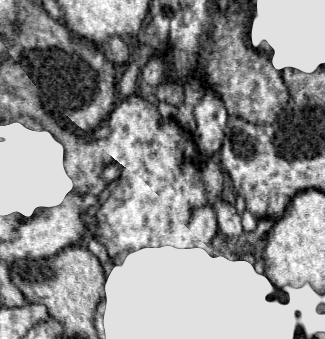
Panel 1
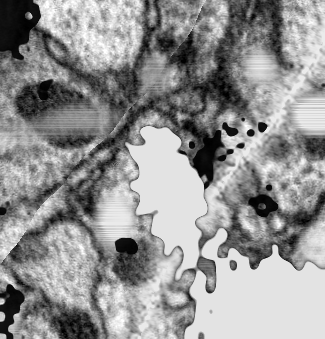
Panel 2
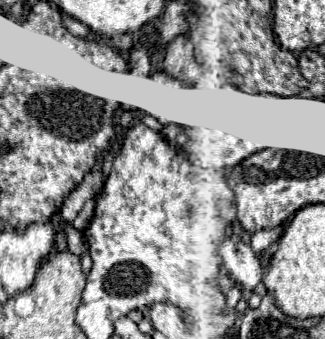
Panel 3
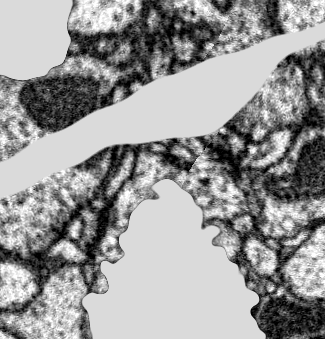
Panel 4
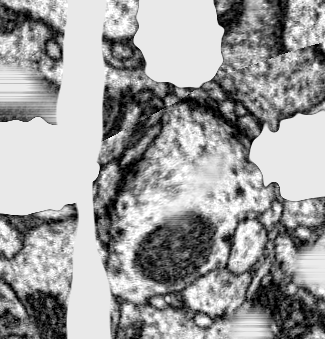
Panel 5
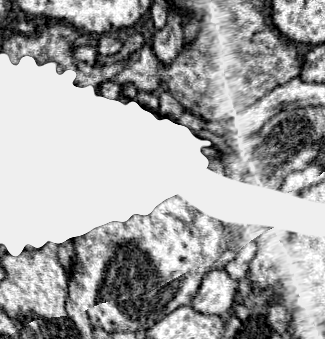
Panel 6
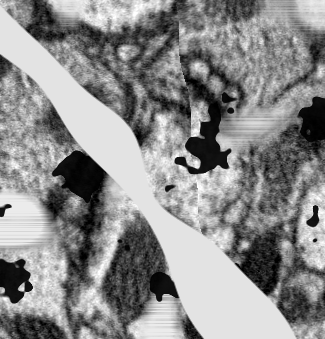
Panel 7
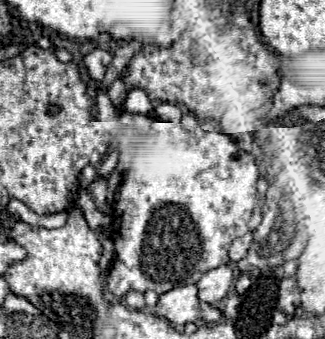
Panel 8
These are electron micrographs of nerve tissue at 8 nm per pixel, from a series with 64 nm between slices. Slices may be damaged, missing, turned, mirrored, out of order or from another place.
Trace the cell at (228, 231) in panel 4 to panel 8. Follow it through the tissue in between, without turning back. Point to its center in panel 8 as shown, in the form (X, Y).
(215, 284)

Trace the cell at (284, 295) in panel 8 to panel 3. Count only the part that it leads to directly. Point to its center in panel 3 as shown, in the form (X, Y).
(243, 264)

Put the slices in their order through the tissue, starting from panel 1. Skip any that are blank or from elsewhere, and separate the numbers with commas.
1, 2, 3, 4, 5, 6, 7, 8

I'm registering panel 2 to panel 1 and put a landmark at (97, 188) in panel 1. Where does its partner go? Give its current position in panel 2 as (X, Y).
(91, 166)

